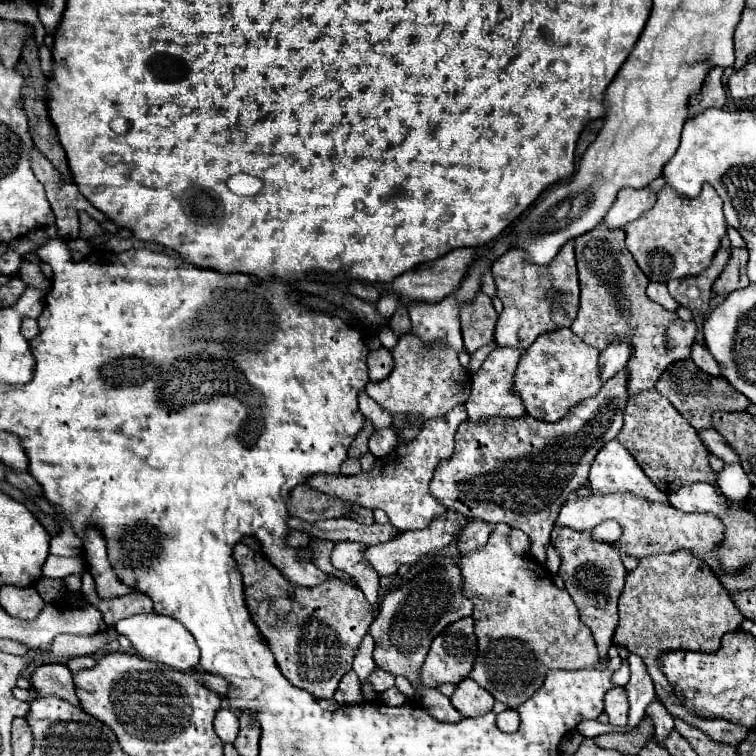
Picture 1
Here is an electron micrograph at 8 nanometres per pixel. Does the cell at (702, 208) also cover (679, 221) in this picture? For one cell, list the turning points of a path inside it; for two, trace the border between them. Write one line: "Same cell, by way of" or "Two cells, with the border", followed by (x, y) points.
Same cell, by way of (691, 217)

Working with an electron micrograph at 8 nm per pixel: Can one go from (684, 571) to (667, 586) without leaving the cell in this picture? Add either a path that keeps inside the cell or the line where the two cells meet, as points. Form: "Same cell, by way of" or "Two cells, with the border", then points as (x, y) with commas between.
Same cell, by way of (674, 576)

